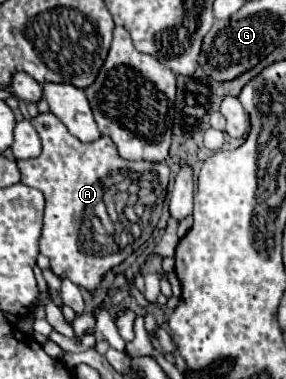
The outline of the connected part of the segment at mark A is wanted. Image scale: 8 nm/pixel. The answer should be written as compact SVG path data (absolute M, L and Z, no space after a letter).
M39 113L31 123L41 137L43 151L35 159L17 161L17 167L21 171L21 183L39 189L45 197L43 233L39 243L41 253L49 257L55 275L67 277L81 289L95 293L101 287L105 273L123 263L151 237L163 209L169 167L167 163L125 161L119 157L115 143L105 135L95 143L81 143L53 113Z

